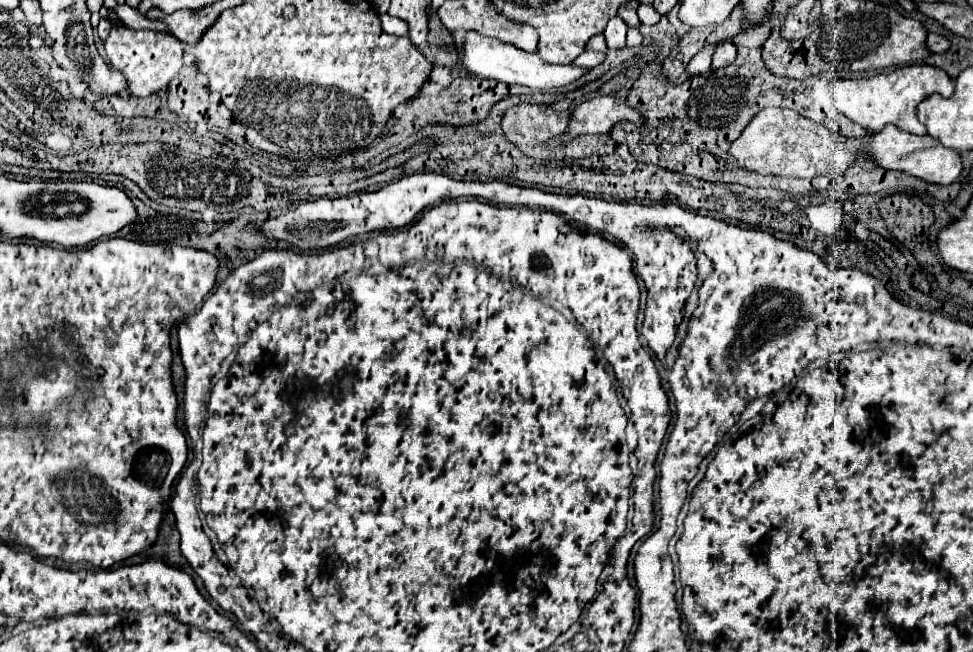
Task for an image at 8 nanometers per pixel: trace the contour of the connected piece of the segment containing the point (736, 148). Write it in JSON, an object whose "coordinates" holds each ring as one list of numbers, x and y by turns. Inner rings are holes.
{"coordinates":[[767,107,751,119,751,123,733,143,729,143,729,155,737,159,739,167,753,173,811,179,827,173,843,173,853,165,855,153,847,147,849,139,851,137,839,135,793,109]]}

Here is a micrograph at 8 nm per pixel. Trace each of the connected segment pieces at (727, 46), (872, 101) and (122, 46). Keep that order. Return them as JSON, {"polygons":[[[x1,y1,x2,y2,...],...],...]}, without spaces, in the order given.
{"polygons":[[[723,41,717,45,717,49,713,51,713,63,711,67,713,69,719,69,719,67,725,67,729,63,733,63,737,51,735,51,735,45,731,41]],[[903,65,891,73,879,73,873,77,835,79,831,81,831,93,835,107,851,121,865,127,869,133,879,131,885,123,893,123,901,131,925,135,925,125,921,125,915,117,917,103,933,93,939,93,943,97,953,95,953,79,949,79,943,69,933,65]],[[113,27,111,35,105,39,105,51,111,65,125,75,129,91,135,97,147,97,161,89,167,89,183,65,183,43,163,31,135,31,129,27]]]}

